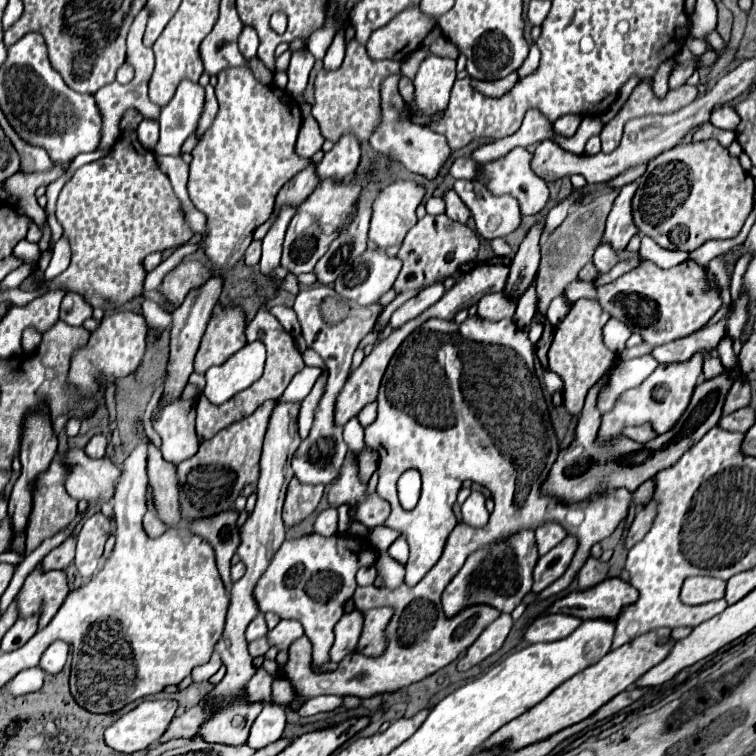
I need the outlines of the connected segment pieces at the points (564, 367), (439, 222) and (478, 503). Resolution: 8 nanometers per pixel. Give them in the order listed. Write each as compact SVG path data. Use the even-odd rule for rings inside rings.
M578 300L572 312L556 328L552 346L548 350L548 366L564 380L564 406L572 416L580 412L580 408L584 406L586 392L604 372L608 372L610 364L616 358L602 342L602 326L608 322L608 318L610 316L600 308L596 300Z
M426 214L406 234L406 238L404 238L404 242L396 254L402 260L402 270L394 282L394 292L404 294L408 290L428 288L432 284L444 282L454 272L458 272L460 266L476 260L478 246L480 246L480 238L468 224L450 220L446 214L440 214L440 216Z
M472 492L462 504L462 522L468 526L484 526L488 522L488 510L482 492Z

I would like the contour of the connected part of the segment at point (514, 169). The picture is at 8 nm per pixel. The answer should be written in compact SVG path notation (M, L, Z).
M514 148L498 160L480 164L476 170L476 180L480 184L484 184L494 196L502 196L502 194L514 196L520 202L520 210L524 212L524 216L530 216L530 214L540 212L550 198L550 190L548 190L546 180L542 180L540 176L534 174L530 162L532 162L532 154L526 148Z

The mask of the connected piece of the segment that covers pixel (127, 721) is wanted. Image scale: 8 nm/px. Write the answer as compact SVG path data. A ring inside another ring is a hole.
M176 700L140 702L134 710L118 718L106 732L106 744L124 754L148 748L166 732L178 708Z

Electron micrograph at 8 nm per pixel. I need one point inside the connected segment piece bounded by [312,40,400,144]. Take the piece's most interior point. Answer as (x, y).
(347, 101)

